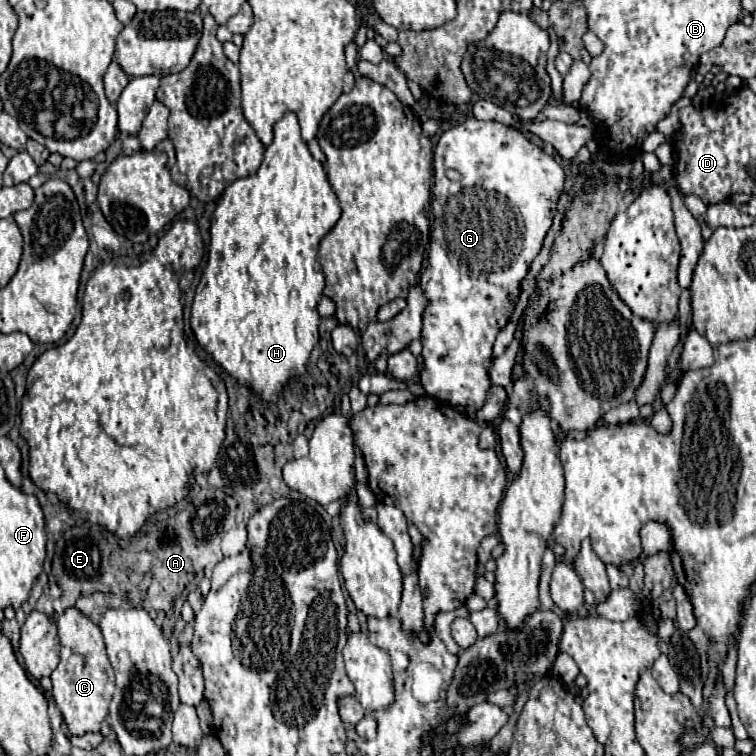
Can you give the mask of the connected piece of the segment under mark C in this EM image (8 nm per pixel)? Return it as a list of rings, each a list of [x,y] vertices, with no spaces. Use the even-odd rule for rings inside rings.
[[[75,607],[65,609],[57,617],[59,665],[51,673],[53,701],[59,707],[63,721],[73,735],[97,733],[109,713],[109,701],[115,691],[115,677],[107,659],[101,629]]]

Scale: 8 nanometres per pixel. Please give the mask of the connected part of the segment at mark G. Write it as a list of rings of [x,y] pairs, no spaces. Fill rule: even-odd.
[[[475,117],[447,129],[439,137],[435,151],[435,189],[431,203],[435,215],[431,237],[435,243],[429,249],[429,265],[419,277],[429,299],[423,315],[423,369],[419,381],[427,395],[451,405],[461,405],[467,411],[477,411],[487,403],[491,387],[489,367],[493,361],[493,341],[509,323],[519,297],[519,283],[527,275],[531,261],[543,245],[545,233],[551,227],[553,209],[563,191],[565,171],[555,157],[545,155],[537,145],[525,139],[519,129],[497,121],[479,121]],[[447,169],[459,171],[461,179],[451,181]]]

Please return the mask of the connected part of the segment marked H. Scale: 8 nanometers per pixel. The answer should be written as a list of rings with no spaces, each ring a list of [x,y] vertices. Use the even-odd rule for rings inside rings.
[[[287,113],[277,125],[275,125],[275,139],[273,143],[265,149],[265,159],[259,167],[259,171],[251,177],[245,179],[237,179],[235,183],[231,183],[221,199],[217,201],[217,209],[213,213],[213,221],[211,221],[211,243],[209,243],[209,261],[207,267],[203,271],[203,277],[195,289],[195,299],[193,299],[193,311],[191,311],[191,329],[197,337],[197,343],[201,345],[203,351],[207,351],[213,361],[227,371],[231,377],[237,379],[237,383],[241,383],[243,387],[249,387],[257,393],[257,397],[261,397],[267,403],[277,403],[279,395],[283,393],[283,387],[289,383],[289,379],[299,377],[305,373],[309,357],[313,347],[319,343],[319,313],[317,313],[317,305],[319,299],[323,297],[323,287],[325,287],[325,279],[323,279],[323,271],[321,265],[317,261],[317,249],[319,249],[319,241],[333,229],[333,225],[339,221],[341,217],[341,207],[339,201],[327,181],[327,173],[323,169],[323,165],[319,161],[315,161],[309,153],[307,143],[303,143],[301,133],[299,133],[299,123],[297,117],[293,113]]]

